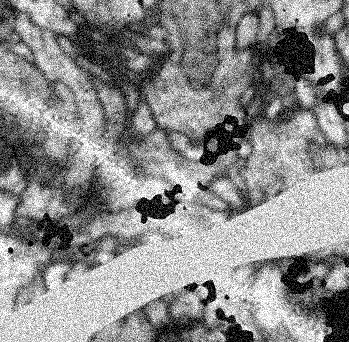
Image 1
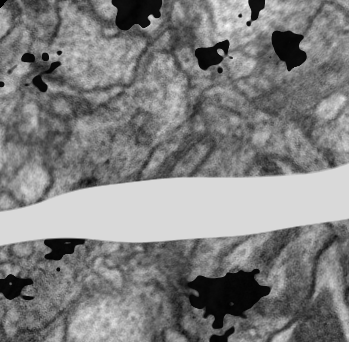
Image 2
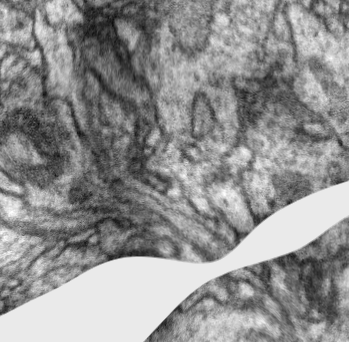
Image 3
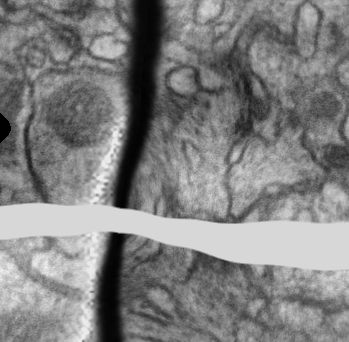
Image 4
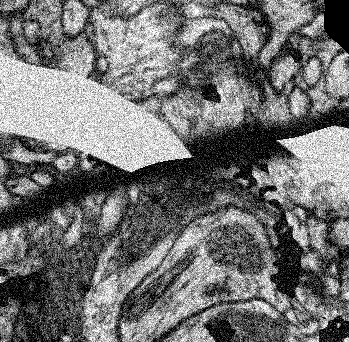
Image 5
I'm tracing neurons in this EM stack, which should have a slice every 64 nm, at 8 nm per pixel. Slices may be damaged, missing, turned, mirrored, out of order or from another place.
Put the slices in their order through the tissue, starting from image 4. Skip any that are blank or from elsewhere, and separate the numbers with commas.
4, 5, 2, 1, 3

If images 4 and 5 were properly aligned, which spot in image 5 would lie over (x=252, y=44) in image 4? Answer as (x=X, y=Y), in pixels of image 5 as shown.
(x=261, y=46)

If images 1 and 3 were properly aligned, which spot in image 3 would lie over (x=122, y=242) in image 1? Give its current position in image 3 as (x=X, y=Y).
(x=115, y=224)

